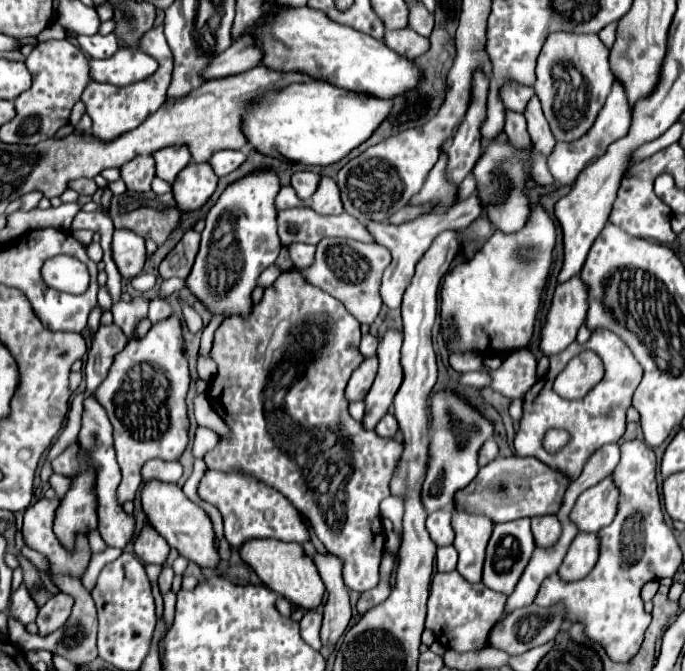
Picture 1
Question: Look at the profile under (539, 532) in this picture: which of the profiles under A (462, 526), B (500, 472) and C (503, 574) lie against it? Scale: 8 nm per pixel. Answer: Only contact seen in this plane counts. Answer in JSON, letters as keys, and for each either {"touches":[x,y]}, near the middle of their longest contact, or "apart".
{"A":"apart","B":{"touches":[543,515]},"C":{"touches":[532,533]}}

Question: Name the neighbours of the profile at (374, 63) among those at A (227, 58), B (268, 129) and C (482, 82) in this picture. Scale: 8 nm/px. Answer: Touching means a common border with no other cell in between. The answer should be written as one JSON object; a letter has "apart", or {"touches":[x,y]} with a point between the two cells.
{"A":{"touches":[259,45]},"B":{"touches":[354,90]},"C":"apart"}

